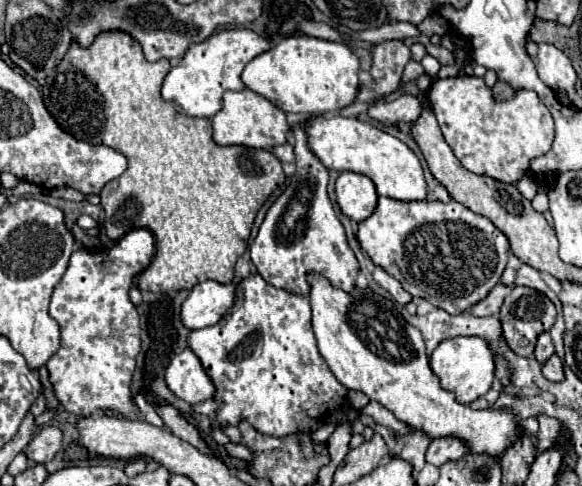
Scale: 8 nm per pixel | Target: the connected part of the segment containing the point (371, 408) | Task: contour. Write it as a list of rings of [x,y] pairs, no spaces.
[[[369,401],[363,409],[357,409],[357,415],[361,415],[361,413],[373,417],[375,423],[379,423],[379,425],[385,425],[385,427],[393,427],[393,429],[397,429],[397,435],[403,435],[403,433],[409,431],[409,427],[407,427],[405,423],[397,421],[395,415],[393,415],[389,409],[385,409],[381,403],[377,403],[377,401]]]

